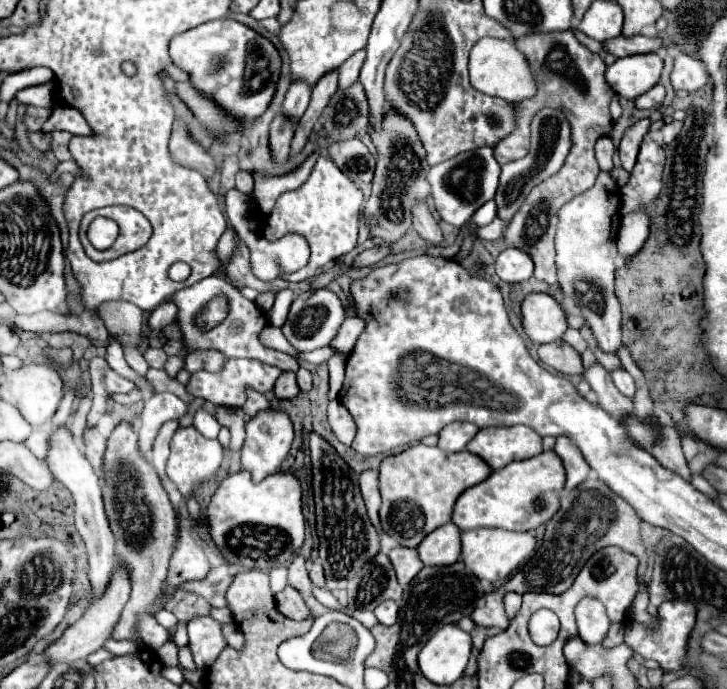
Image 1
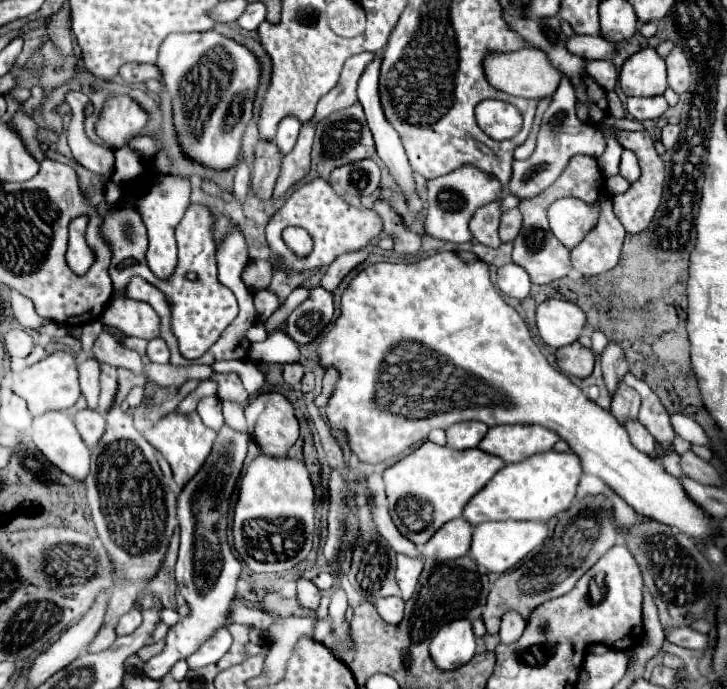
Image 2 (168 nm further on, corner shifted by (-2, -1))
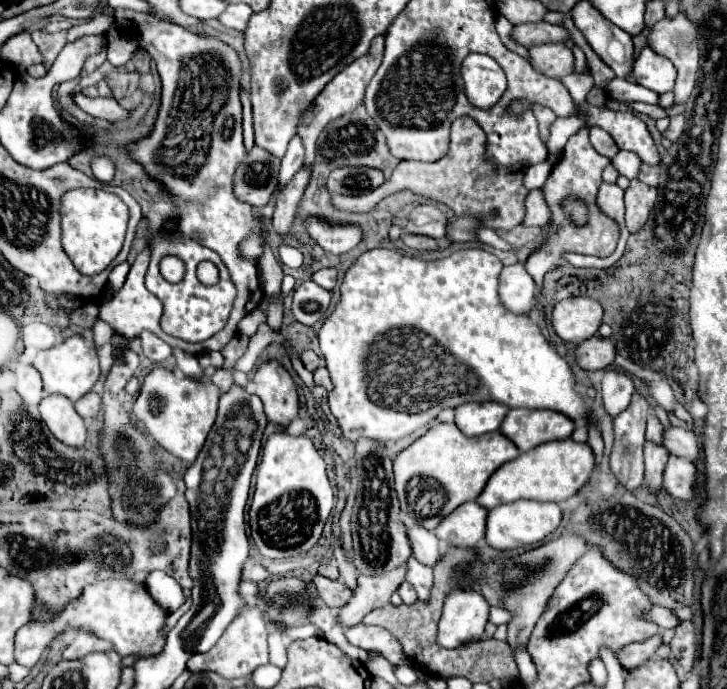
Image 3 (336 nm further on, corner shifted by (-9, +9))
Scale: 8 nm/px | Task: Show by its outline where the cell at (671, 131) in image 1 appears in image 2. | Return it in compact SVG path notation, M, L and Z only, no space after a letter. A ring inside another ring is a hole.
M667 124L667 126L661 130L661 142L663 142L663 146L665 146L667 150L671 150L671 148L677 144L679 132L681 132L681 128L679 128L679 126L671 126L671 124Z

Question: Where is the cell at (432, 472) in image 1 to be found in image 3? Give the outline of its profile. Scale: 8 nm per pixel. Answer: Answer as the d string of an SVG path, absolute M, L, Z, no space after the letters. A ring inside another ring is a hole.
M434 424L422 438L418 438L412 446L408 446L404 452L400 452L394 460L394 490L400 498L400 510L410 514L420 526L426 530L434 530L450 512L454 512L460 504L476 500L482 488L486 486L488 478L496 468L500 468L504 462L510 462L518 456L518 448L504 438L500 432L490 432L484 436L468 438L464 436L454 424Z

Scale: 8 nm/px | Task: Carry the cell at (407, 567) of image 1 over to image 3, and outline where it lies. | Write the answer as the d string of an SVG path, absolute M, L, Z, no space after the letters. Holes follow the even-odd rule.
M414 556L408 558L406 566L408 566L406 580L416 588L418 598L420 600L426 600L430 596L430 586L432 586L432 568L420 564Z

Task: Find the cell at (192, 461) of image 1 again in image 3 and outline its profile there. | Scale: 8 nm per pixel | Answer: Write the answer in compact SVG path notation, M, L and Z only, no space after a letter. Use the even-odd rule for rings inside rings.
M154 368L140 388L140 394L134 402L134 414L146 426L146 432L158 442L160 448L168 450L186 464L192 464L202 450L208 432L214 426L218 412L220 390L210 380L190 380L178 378L166 368Z

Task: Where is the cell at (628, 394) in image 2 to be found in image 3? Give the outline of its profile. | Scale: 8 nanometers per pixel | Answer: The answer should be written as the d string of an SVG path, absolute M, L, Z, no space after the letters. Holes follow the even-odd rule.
M634 392L630 406L614 418L614 450L610 468L626 490L634 490L644 482L644 430L650 412L648 400Z

